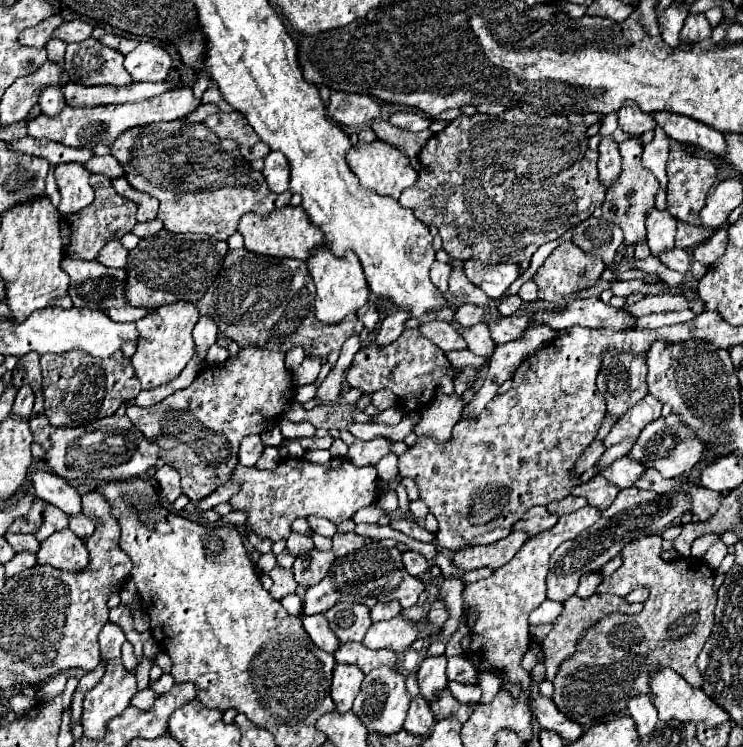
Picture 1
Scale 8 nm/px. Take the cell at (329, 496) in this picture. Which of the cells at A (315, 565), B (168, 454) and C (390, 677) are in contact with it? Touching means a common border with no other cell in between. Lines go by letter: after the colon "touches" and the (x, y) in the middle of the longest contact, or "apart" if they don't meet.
A: apart
B: touches (230, 473)
C: apart

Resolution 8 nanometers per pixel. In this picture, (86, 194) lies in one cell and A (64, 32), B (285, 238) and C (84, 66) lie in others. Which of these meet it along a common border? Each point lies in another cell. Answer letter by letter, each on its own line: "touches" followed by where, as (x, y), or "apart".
A: apart
B: apart
C: apart

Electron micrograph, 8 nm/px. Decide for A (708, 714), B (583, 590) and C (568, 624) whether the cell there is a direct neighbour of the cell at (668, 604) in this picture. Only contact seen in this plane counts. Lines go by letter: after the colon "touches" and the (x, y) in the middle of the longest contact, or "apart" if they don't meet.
A: touches (674, 672)
B: touches (598, 585)
C: touches (590, 628)

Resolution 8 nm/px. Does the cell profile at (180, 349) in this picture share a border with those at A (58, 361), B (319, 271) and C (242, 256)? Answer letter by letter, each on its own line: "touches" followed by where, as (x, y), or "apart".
A: touches (134, 374)
B: apart
C: touches (197, 310)

